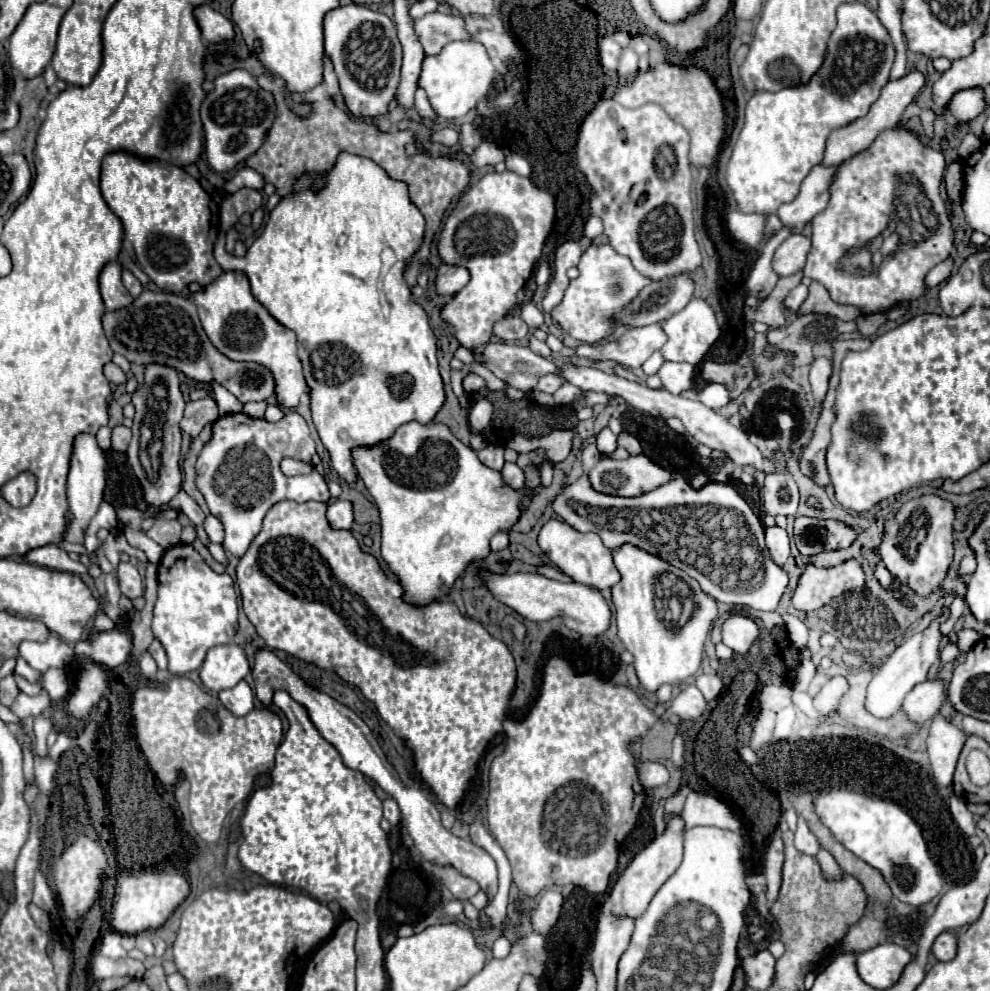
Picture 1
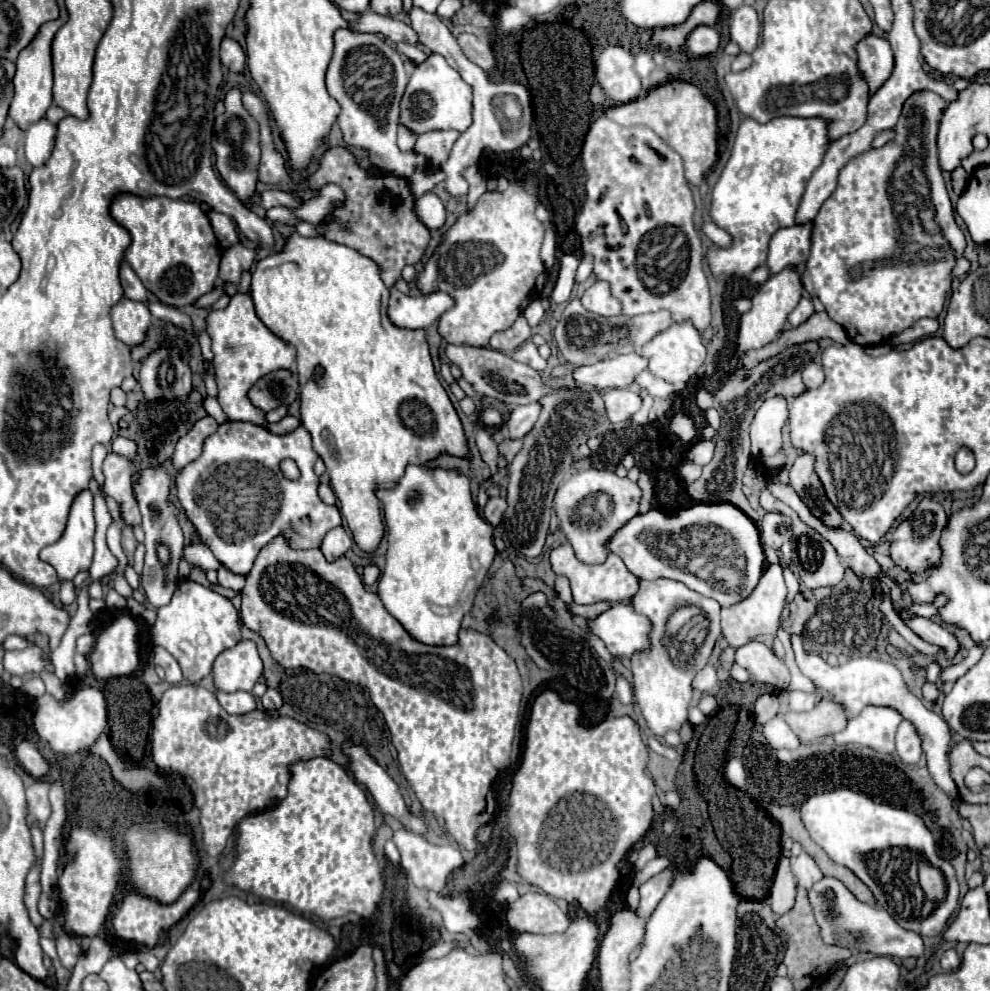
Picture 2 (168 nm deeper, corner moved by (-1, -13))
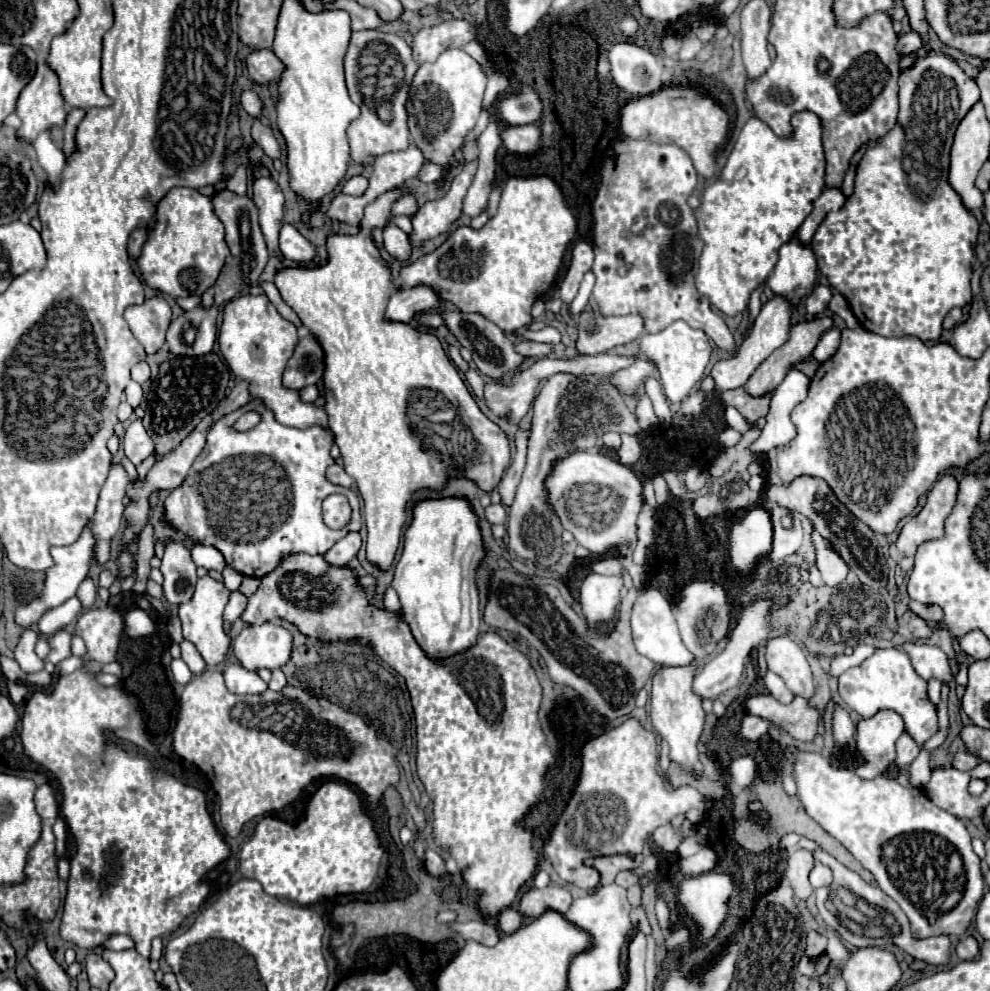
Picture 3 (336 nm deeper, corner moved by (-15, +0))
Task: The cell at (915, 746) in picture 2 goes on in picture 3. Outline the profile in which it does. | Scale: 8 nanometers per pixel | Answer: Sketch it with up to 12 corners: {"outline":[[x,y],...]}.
{"outline":[[909,734],[895,746],[895,764],[905,768],[917,758],[919,746]]}

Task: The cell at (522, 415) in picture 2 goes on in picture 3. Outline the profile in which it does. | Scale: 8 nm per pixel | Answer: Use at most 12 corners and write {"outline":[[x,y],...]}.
{"outline":[[527,434],[515,436],[515,456],[501,484],[501,504],[511,506],[527,456]]}

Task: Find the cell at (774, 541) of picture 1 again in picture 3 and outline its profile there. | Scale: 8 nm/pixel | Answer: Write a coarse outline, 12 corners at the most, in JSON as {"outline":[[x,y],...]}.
{"outline":[[771,600],[753,602],[725,650],[695,676],[701,700],[743,678],[749,652],[769,636]]}

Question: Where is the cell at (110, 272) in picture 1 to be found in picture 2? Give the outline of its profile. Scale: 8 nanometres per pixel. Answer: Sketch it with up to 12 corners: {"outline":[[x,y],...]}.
{"outline":[[125,297],[111,307],[117,339],[129,347],[153,323],[147,305]]}

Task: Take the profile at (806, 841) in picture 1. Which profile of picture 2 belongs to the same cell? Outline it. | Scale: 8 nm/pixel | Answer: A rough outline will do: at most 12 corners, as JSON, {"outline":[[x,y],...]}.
{"outline":[[801,853],[793,859],[797,885],[811,889],[823,877],[813,857]]}

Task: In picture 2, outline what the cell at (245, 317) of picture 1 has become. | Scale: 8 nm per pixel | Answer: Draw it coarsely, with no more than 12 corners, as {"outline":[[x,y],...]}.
{"outline":[[249,293],[209,311],[219,405],[265,425],[247,391],[293,371],[297,351],[257,317]]}

